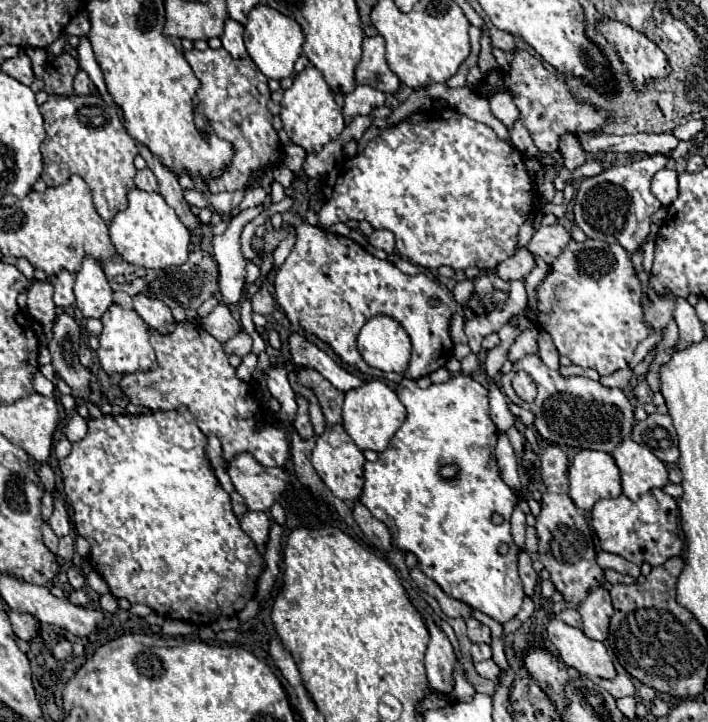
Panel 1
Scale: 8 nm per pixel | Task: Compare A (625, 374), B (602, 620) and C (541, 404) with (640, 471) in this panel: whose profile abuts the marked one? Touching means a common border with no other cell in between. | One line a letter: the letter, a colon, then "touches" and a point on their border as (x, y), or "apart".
A: apart
B: apart
C: touches (620, 444)

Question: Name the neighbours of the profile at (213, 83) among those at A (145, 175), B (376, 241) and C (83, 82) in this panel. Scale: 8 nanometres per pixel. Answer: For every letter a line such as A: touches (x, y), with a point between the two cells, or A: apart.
A: apart
B: apart
C: apart

